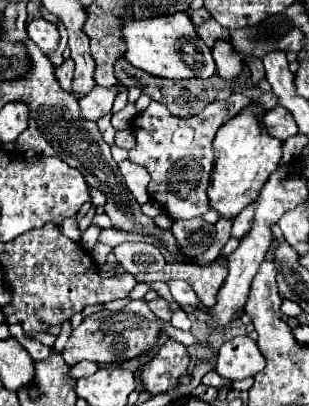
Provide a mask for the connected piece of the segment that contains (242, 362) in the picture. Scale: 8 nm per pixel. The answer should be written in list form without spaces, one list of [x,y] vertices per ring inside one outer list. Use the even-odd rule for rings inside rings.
[[[236,336],[224,342],[218,352],[216,372],[230,380],[242,380],[264,370],[264,354],[248,336]]]

